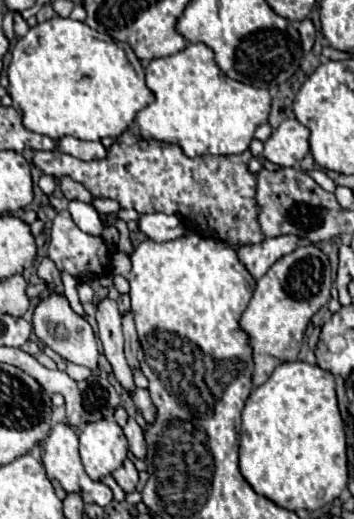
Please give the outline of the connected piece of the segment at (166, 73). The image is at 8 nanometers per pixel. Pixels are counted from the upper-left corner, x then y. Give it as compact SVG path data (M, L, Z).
M190 43L176 55L152 59L146 67L146 85L152 89L156 99L136 115L138 131L142 133L142 137L154 137L156 141L170 141L180 145L188 157L198 157L204 153L210 155L244 153L250 141L254 139L256 127L268 121L270 93L266 89L256 89L252 85L226 77L214 61L214 51L204 43L194 45Z

